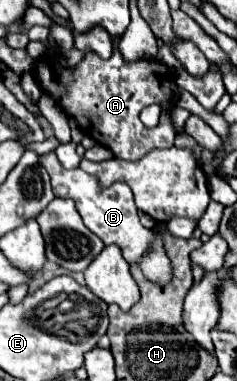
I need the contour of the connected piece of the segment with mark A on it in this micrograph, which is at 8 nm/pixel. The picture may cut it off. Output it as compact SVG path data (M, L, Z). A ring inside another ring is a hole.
M113 37L113 55L109 59L101 59L87 51L75 67L67 67L59 53L49 53L35 61L33 73L39 81L39 87L49 93L73 121L77 121L79 129L87 137L111 149L117 159L139 161L145 151L153 147L173 147L177 137L177 129L173 125L177 87L175 71L157 59L125 61L119 51L119 41L121 37ZM147 105L161 107L159 125L153 129L147 129L139 121L139 113Z

